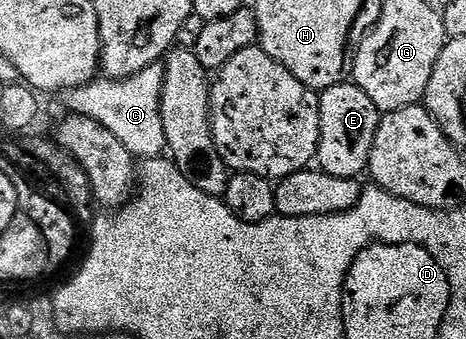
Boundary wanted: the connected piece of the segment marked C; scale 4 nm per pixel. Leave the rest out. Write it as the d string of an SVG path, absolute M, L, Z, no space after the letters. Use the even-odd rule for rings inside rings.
M156 62L148 69L140 72L133 81L116 85L107 101L106 111L102 115L102 123L113 138L122 142L135 157L158 157L163 154L162 118L160 117L160 101L162 100L162 81L165 66Z

